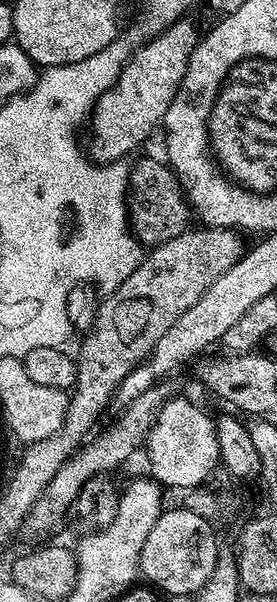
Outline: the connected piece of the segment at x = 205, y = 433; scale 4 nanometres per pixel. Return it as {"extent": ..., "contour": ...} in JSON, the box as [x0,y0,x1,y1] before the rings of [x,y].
{"extent":[146,396,220,491],"contour":[[[169,396],[165,400],[164,406],[156,412],[156,421],[152,424],[152,430],[148,433],[146,453],[147,449],[149,469],[147,472],[161,486],[167,487],[169,485],[172,489],[180,489],[179,491],[187,491],[203,486],[207,482],[204,480],[220,465],[220,448],[218,447],[215,420],[211,416],[208,418],[194,402],[187,401],[184,397]]]}

